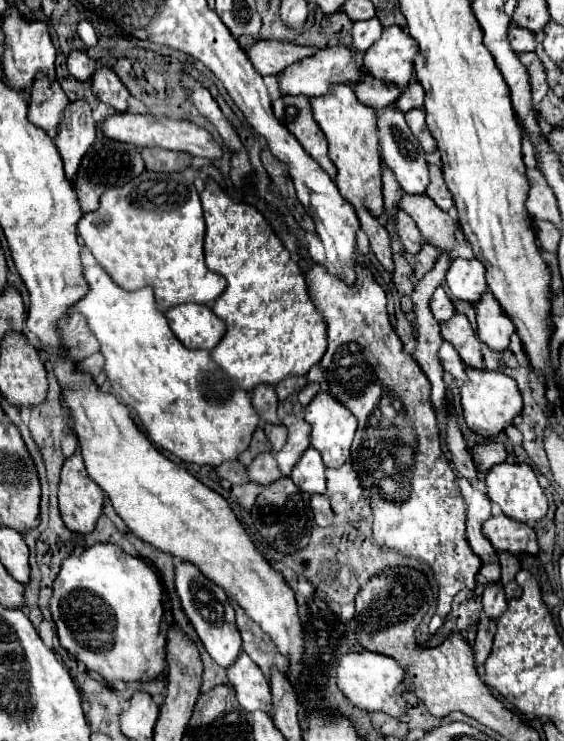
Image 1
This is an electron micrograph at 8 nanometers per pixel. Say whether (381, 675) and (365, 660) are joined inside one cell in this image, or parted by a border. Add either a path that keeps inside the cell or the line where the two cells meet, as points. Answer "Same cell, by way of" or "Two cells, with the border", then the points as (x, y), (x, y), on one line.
Same cell, by way of (374, 667)

